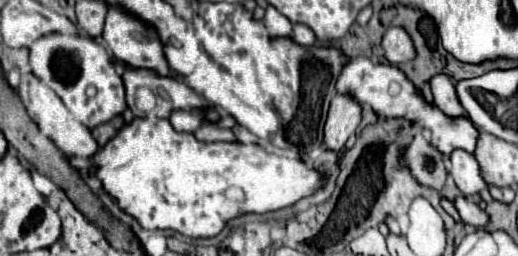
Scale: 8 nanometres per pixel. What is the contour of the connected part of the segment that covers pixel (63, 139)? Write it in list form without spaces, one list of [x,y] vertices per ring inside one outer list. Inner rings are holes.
[[[26,75],[26,77],[22,79],[22,85],[20,85],[18,93],[20,93],[20,97],[22,97],[22,103],[24,103],[26,111],[28,111],[28,115],[36,121],[36,125],[40,127],[40,131],[42,131],[44,135],[48,135],[48,137],[56,143],[56,147],[58,147],[60,151],[64,151],[66,155],[88,157],[88,159],[98,151],[98,143],[96,143],[96,139],[92,137],[90,129],[84,127],[82,123],[78,123],[78,121],[70,115],[70,111],[66,109],[66,105],[58,99],[58,95],[52,95],[52,91],[50,91],[48,87],[44,87],[34,75]]]

